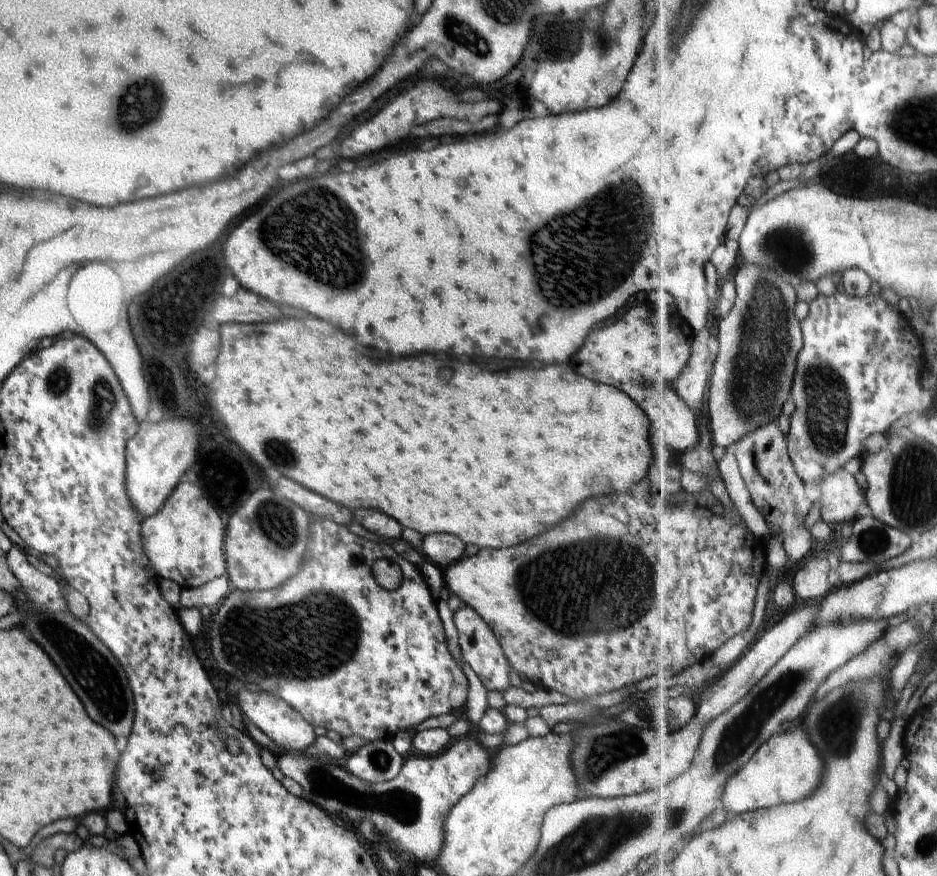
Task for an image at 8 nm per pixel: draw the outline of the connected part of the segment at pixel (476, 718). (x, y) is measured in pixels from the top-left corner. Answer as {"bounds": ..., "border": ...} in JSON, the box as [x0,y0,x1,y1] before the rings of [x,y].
{"bounds":[462,660,487,728],"border":[[[462,660],[462,671],[468,680],[468,698],[464,702],[464,719],[476,728],[480,720],[484,717],[487,707],[487,691],[484,684],[480,682],[480,678],[476,676],[476,672],[466,664],[466,660]]]}

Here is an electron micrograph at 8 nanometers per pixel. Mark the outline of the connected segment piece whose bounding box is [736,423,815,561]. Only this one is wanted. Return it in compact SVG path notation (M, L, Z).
M779 424L767 425L739 442L736 456L754 503L765 514L770 529L781 536L790 559L808 559L814 536L806 525L806 518L810 518L815 502L808 496L807 485L791 458L788 435L782 432Z

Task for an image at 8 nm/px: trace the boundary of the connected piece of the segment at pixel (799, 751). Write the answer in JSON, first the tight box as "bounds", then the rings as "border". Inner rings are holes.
{"bounds":[722,730,824,816],"border":[[[794,730],[791,733],[781,733],[775,735],[761,750],[755,758],[750,760],[734,778],[730,778],[726,786],[726,794],[722,798],[722,807],[728,810],[730,816],[744,814],[744,812],[755,812],[760,808],[772,808],[780,804],[794,804],[794,802],[804,802],[805,798],[812,798],[816,790],[822,786],[822,774],[824,774],[824,762],[814,748],[814,740],[810,740],[806,730]]]}

